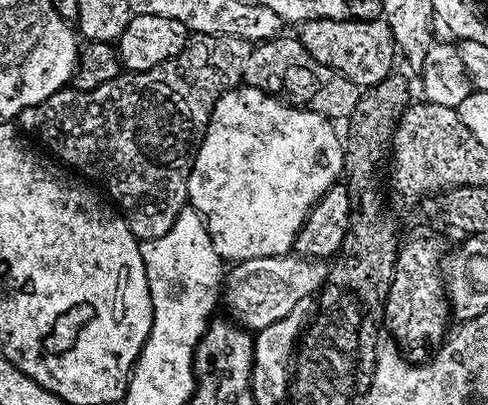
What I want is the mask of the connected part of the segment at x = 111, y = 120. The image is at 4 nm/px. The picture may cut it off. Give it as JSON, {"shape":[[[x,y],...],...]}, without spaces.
{"shape":[[[193,35],[186,47],[165,64],[145,72],[121,71],[110,82],[89,92],[81,92],[72,86],[61,88],[42,103],[22,110],[18,117],[19,127],[29,137],[40,136],[41,142],[53,152],[49,152],[53,157],[99,185],[122,213],[137,240],[162,238],[188,204],[190,170],[202,146],[214,106],[222,94],[243,81],[246,58],[250,58],[253,47],[253,41],[237,36]]]}

